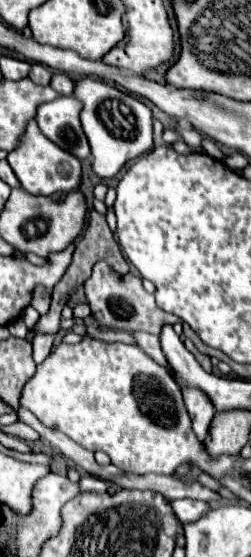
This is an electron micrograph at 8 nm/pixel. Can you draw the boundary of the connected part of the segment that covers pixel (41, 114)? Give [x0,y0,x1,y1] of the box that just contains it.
[36,97,90,161]

